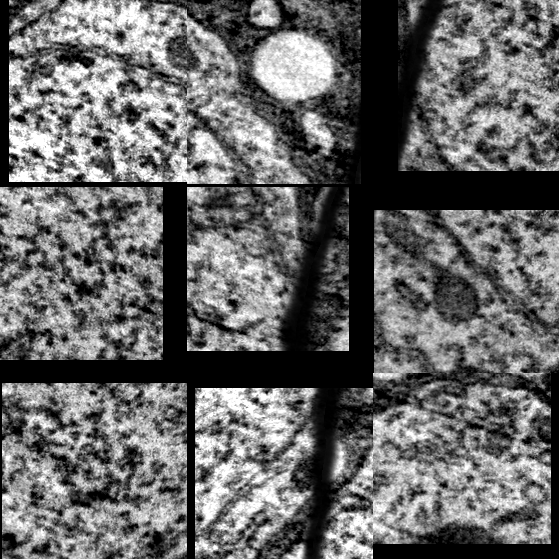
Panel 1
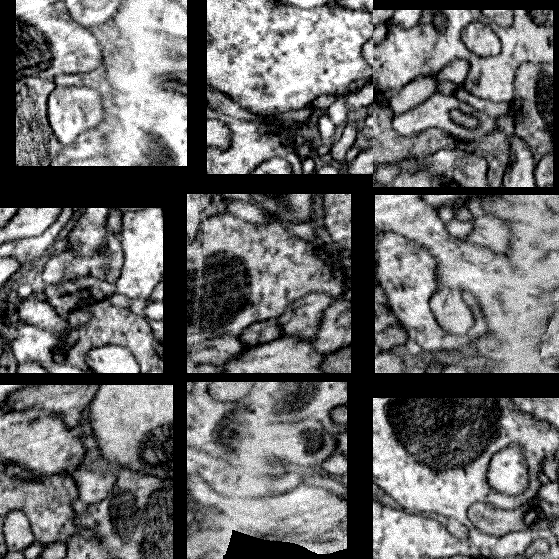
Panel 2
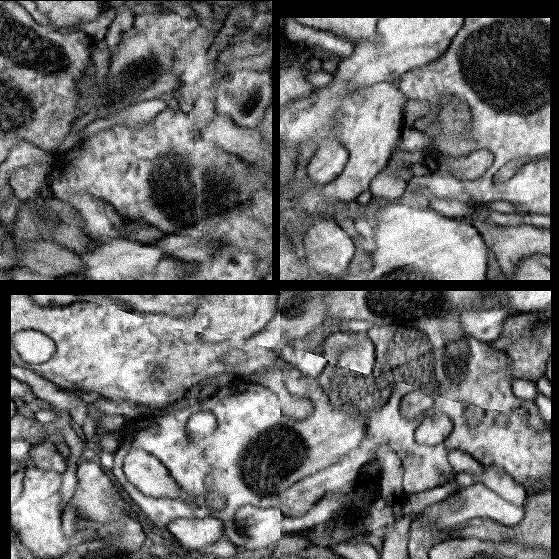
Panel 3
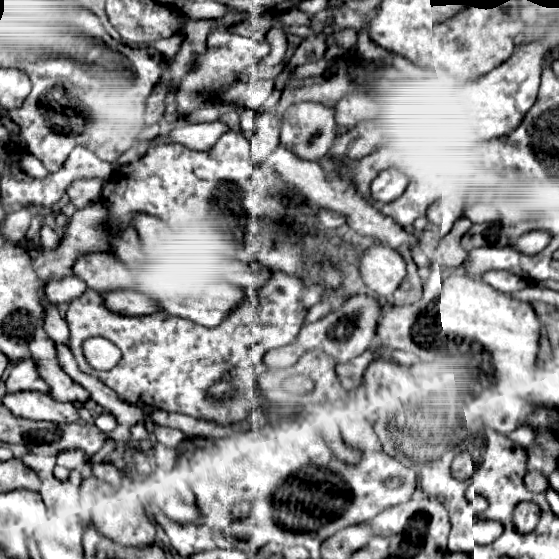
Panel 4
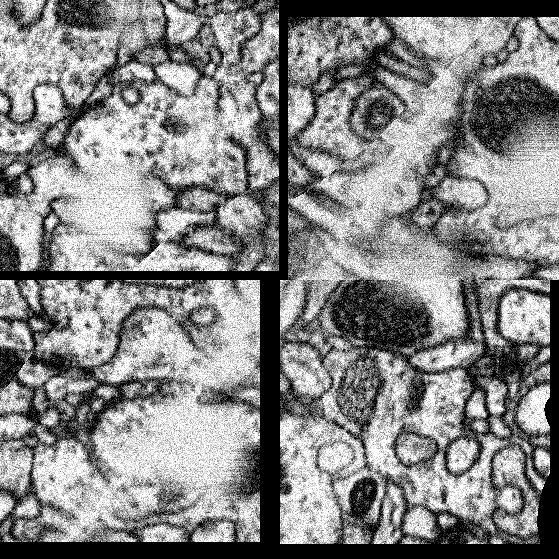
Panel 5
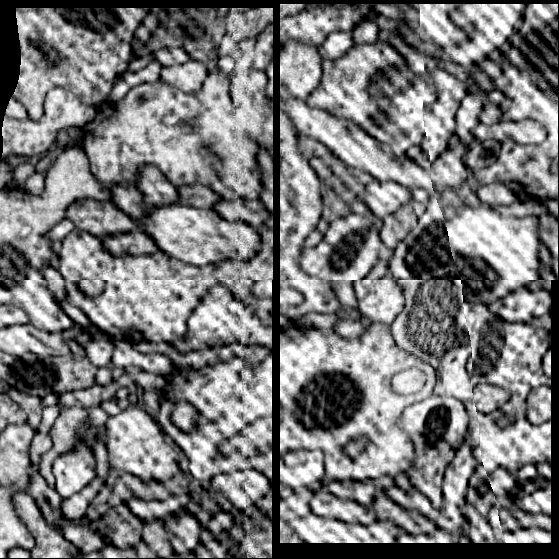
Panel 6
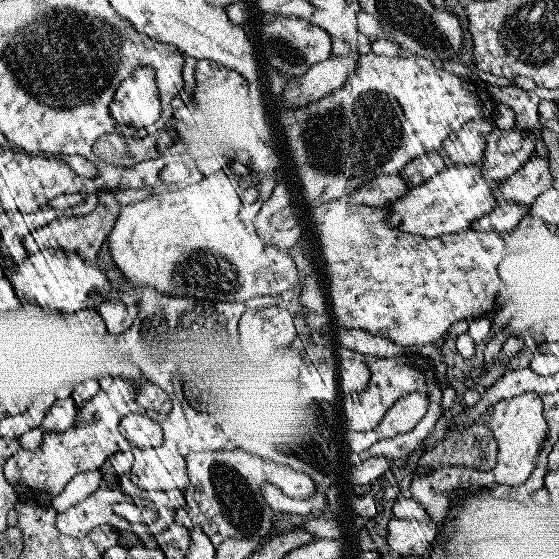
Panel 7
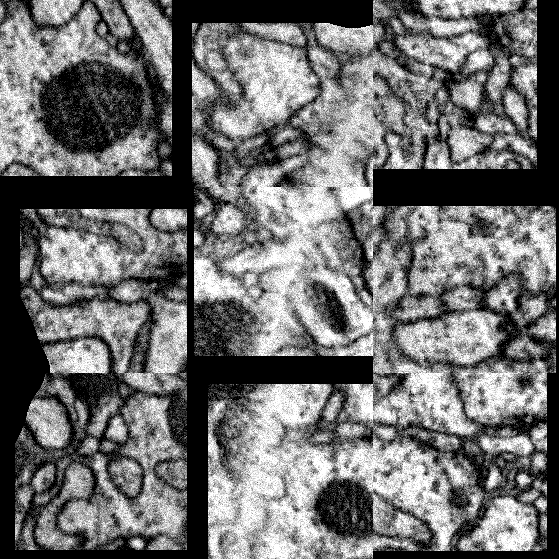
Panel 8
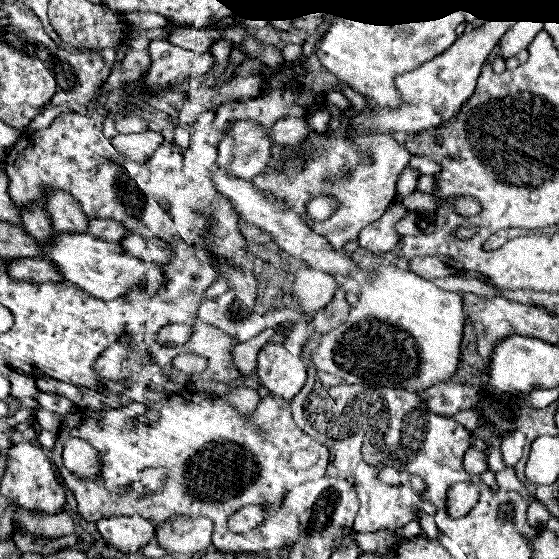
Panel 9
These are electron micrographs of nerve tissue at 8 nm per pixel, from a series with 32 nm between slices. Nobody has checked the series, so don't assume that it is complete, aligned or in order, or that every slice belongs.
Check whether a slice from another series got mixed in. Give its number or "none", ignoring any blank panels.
1

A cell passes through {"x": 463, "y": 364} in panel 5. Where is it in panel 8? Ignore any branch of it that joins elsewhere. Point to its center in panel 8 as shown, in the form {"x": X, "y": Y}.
{"x": 149, "y": 379}

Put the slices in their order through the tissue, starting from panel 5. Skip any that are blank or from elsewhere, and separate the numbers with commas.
5, 8, 6, 9, 4, 3, 2, 7

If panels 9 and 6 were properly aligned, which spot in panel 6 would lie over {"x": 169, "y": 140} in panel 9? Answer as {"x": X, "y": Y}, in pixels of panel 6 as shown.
{"x": 215, "y": 68}

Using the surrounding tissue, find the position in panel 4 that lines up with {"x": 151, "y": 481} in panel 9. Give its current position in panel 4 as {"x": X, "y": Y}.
{"x": 242, "y": 514}

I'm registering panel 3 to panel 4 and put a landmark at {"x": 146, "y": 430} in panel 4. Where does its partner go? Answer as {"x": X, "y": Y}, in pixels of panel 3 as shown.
{"x": 88, "y": 418}

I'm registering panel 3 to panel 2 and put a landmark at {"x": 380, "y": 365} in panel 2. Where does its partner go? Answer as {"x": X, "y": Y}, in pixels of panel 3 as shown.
{"x": 397, "y": 214}

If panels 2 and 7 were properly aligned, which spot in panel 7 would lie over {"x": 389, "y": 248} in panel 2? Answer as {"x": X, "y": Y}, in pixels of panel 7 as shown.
{"x": 201, "y": 73}

